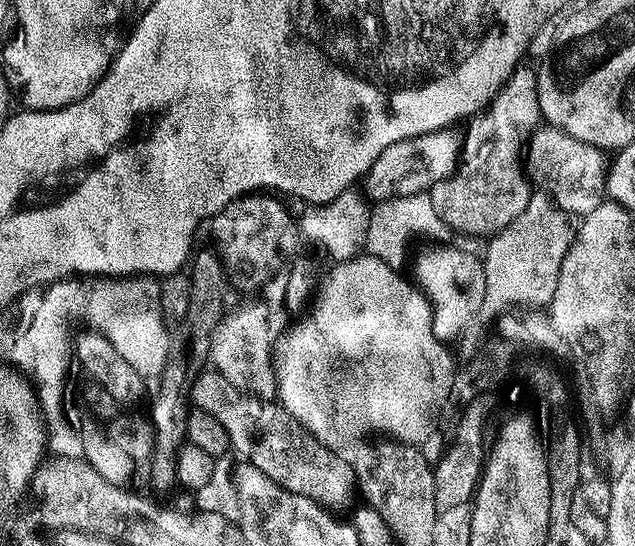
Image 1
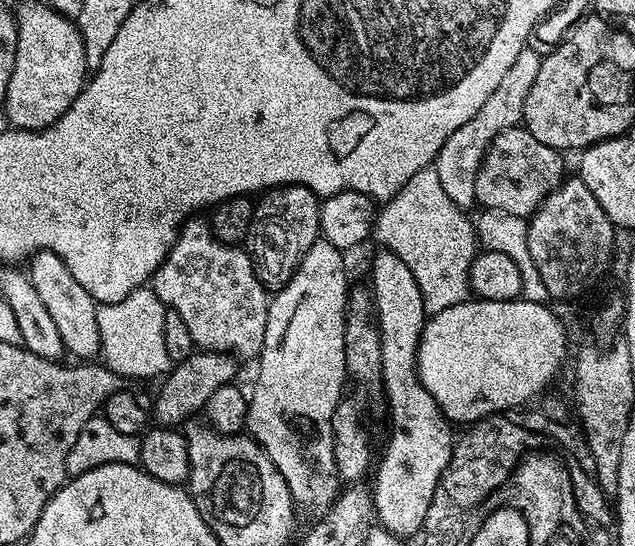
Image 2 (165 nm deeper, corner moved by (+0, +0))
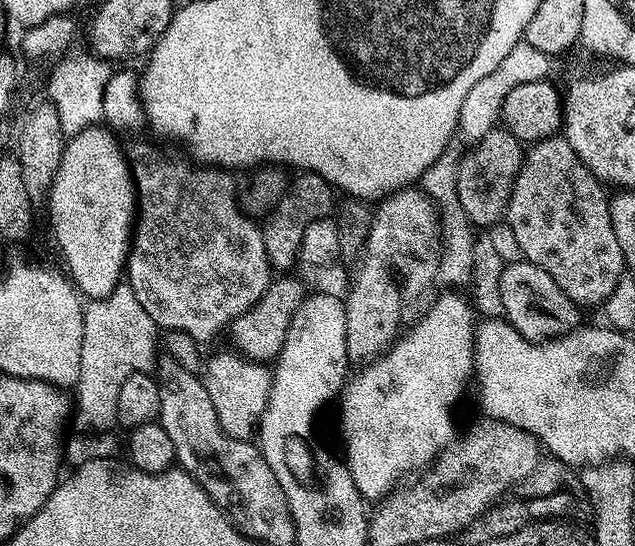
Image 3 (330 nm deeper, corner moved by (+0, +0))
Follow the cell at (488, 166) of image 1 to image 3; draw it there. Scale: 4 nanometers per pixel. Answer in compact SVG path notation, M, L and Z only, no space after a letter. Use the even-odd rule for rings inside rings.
M527 39L519 40L514 50L510 50L510 54L506 54L506 58L498 62L495 70L491 74L486 74L486 78L474 82L473 88L466 93L466 99L462 101L462 110L458 114L456 123L456 131L463 143L471 146L477 144L482 138L486 138L486 134L490 134L493 128L500 124L500 110L502 102L506 102L506 94L510 94L514 86L522 86L526 82L547 77L548 64L550 64L550 57L546 53L530 46Z

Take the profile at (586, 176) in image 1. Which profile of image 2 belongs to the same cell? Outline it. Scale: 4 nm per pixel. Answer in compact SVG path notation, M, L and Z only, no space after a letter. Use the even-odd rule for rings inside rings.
M523 126L502 130L492 141L480 163L474 182L476 204L481 209L505 211L506 214L531 217L537 206L566 179L564 160L559 151L534 138Z

